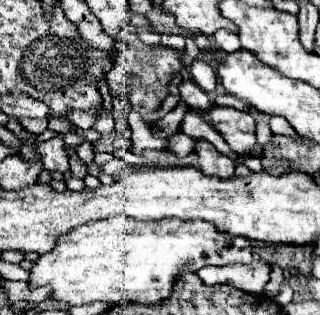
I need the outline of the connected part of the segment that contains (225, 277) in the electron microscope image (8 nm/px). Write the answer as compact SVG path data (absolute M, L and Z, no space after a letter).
M257 260L249 264L225 264L225 266L205 266L197 272L197 276L207 284L227 284L251 294L261 294L263 286L269 282L273 266Z

